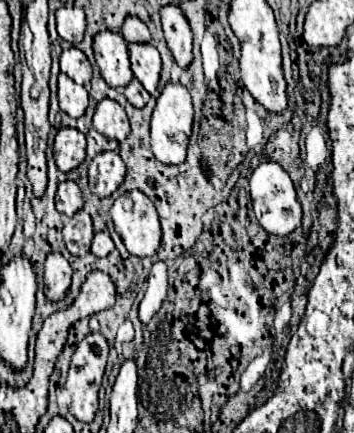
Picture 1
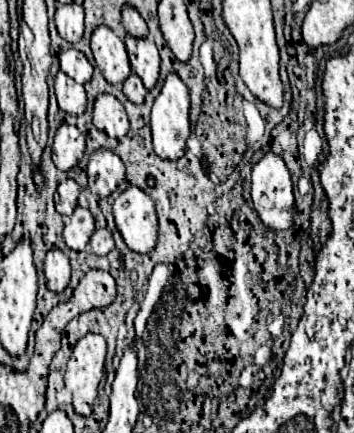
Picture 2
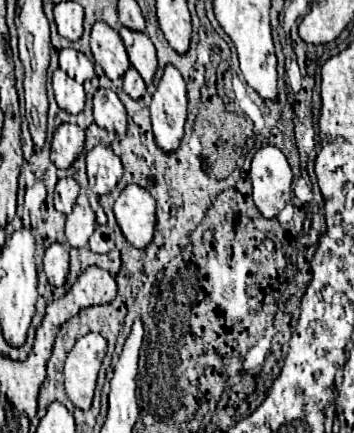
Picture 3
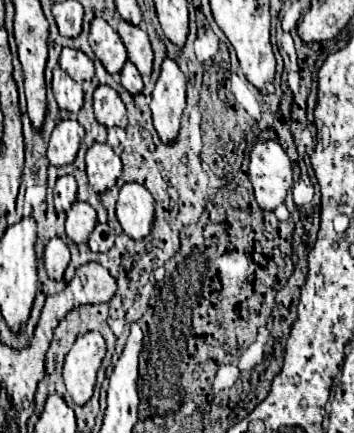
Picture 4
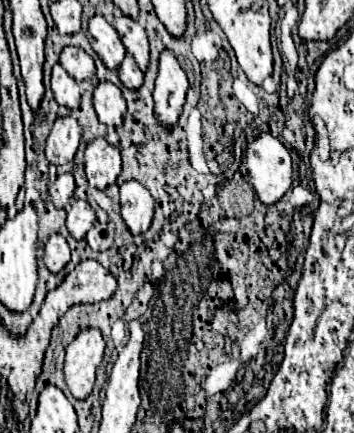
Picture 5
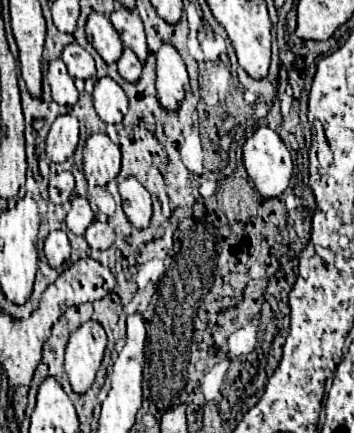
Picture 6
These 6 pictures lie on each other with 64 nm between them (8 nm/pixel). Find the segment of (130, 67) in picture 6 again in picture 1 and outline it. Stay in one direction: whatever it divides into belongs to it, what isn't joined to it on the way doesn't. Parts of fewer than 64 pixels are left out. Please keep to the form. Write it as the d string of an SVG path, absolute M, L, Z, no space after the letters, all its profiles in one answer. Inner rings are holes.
M134 78L126 88L124 88L124 96L128 98L128 102L134 106L134 108L144 108L146 102L150 100L150 94L140 88L140 82Z

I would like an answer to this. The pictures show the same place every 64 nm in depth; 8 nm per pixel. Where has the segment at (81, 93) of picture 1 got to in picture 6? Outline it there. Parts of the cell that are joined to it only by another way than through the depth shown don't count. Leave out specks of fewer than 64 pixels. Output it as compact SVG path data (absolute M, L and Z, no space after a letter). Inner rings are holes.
M60 58L50 62L48 80L50 80L54 102L64 104L64 106L74 106L78 102L78 90L74 86L74 80L68 76L66 64Z

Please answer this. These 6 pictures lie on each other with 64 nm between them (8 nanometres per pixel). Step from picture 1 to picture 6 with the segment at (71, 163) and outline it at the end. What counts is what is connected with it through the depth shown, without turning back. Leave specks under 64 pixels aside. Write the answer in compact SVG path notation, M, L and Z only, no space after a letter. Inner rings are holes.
M70 114L58 116L46 138L46 156L52 162L66 162L78 146L78 120Z

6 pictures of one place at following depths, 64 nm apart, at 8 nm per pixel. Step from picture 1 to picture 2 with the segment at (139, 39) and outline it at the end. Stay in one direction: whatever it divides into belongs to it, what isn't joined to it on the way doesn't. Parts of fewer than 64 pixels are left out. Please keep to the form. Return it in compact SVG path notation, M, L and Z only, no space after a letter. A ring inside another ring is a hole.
M124 6L124 10L122 10L122 26L124 26L128 36L148 38L148 26L132 6Z

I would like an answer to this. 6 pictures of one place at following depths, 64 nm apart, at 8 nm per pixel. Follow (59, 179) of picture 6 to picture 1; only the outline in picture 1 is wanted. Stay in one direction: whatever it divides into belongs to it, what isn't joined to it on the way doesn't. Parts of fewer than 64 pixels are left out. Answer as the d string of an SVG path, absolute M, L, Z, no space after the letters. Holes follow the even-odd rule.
M66 180L58 186L58 192L56 192L56 210L66 214L66 216L74 216L80 208L82 208L82 192L78 188L76 182L72 180Z

